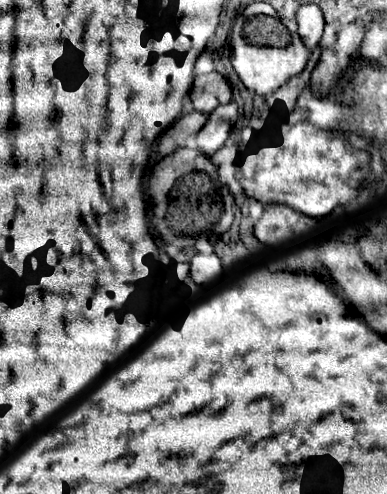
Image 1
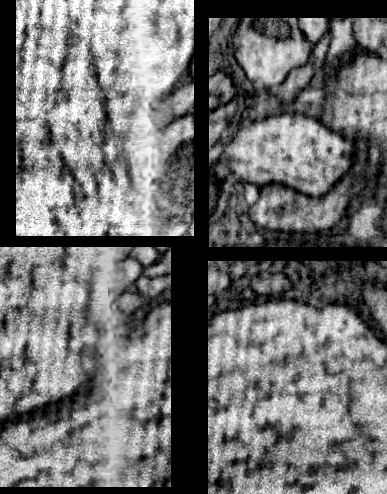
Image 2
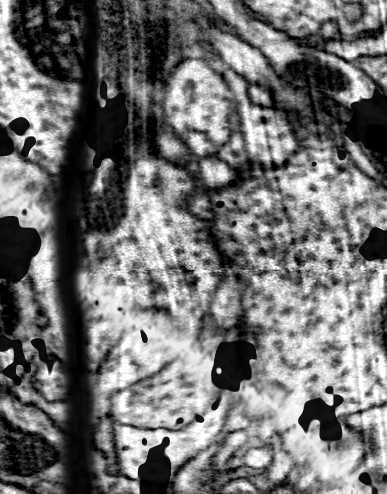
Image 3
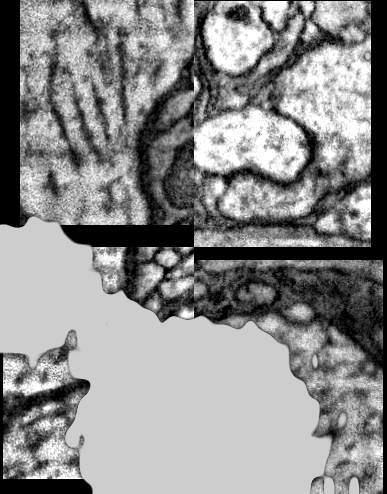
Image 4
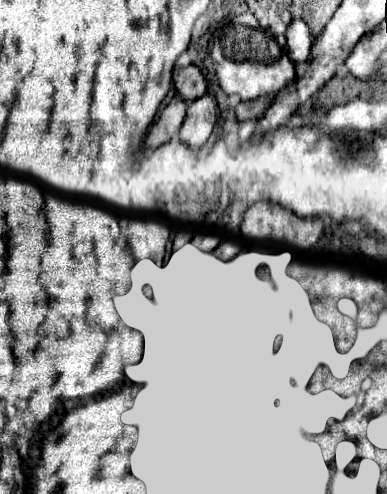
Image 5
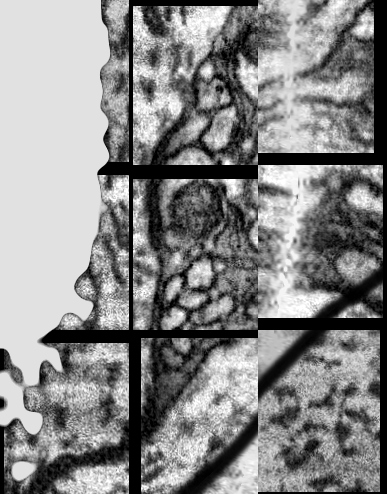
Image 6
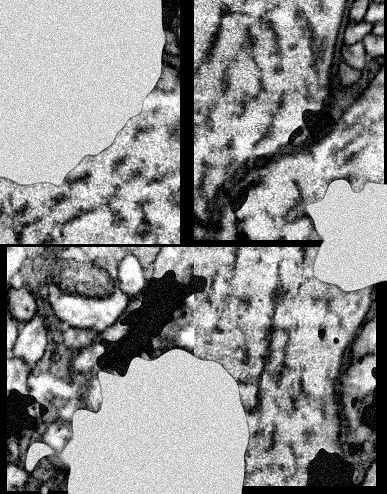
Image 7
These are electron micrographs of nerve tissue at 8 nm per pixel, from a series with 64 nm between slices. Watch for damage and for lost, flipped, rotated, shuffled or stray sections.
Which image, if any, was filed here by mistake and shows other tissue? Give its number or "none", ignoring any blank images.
3

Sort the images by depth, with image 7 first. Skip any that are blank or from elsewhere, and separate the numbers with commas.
7, 5, 6, 1, 2, 4

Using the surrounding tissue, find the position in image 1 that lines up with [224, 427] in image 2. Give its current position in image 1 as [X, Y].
[199, 406]

